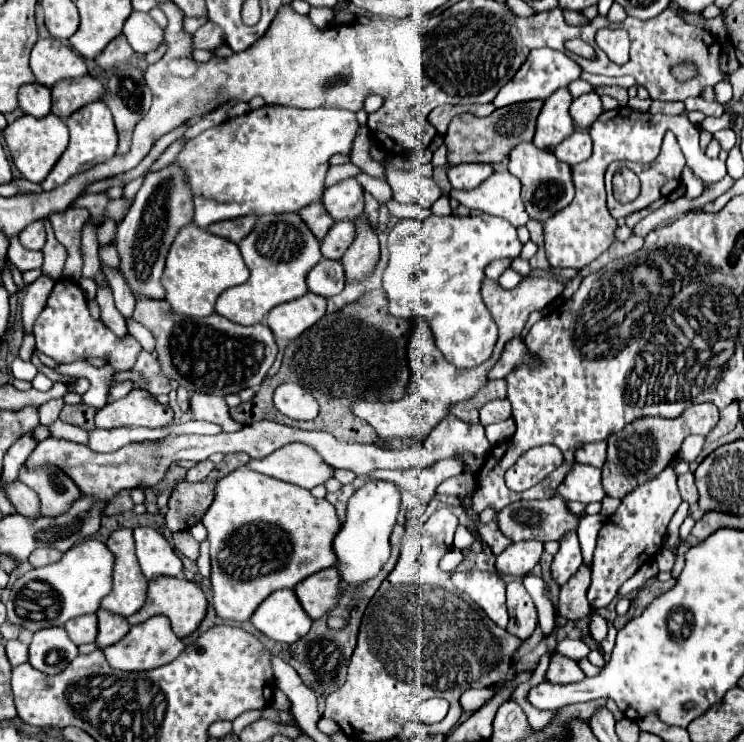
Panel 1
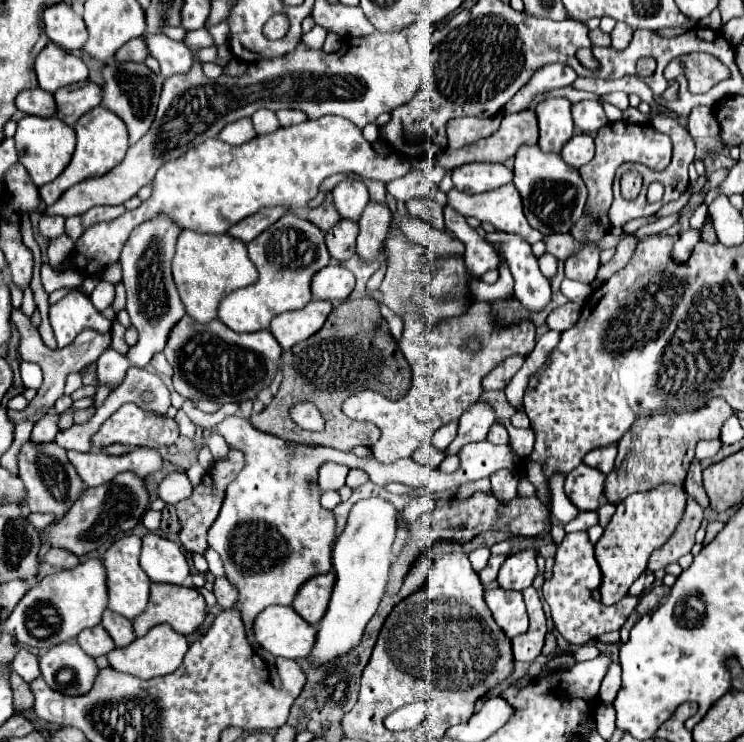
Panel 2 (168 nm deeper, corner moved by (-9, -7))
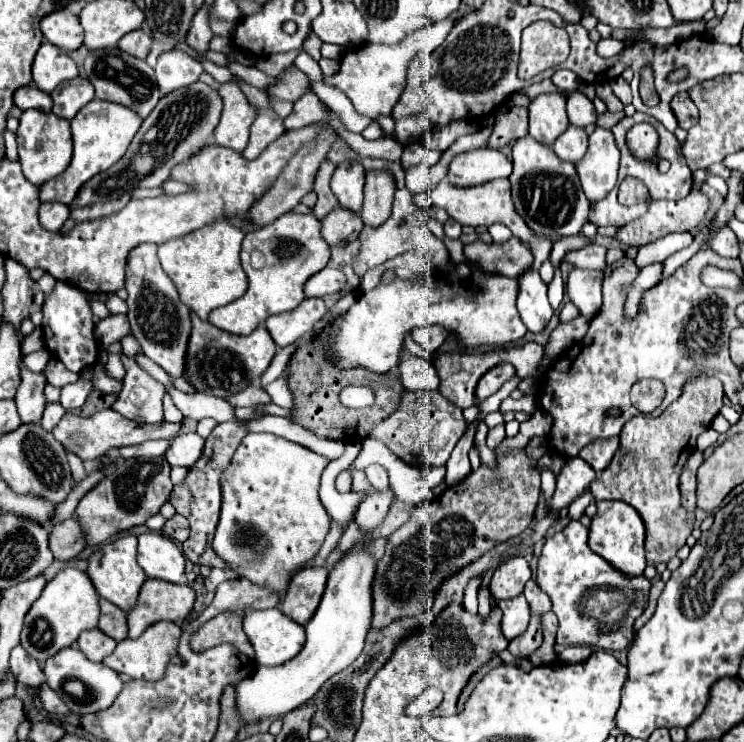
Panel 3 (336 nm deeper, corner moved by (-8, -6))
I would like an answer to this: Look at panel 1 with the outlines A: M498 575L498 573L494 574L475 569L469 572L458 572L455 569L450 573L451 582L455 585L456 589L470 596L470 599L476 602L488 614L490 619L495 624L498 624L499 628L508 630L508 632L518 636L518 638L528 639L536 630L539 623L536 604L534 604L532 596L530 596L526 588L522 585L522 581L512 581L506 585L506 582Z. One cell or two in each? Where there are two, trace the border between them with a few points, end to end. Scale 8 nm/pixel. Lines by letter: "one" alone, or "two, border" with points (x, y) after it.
A: two, border (507, 585), (505, 596), (508, 621), (505, 629)

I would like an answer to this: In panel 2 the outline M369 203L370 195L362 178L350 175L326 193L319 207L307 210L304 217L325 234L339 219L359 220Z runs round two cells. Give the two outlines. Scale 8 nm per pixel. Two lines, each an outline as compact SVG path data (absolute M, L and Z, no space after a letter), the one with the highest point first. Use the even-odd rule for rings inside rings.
M350 175L343 179L330 191L339 216L350 221L357 221L367 204L370 203L370 195L362 178Z
M331 192L326 193L325 200L321 202L319 207L307 210L304 217L307 218L308 221L311 221L311 223L314 223L324 234L326 231L329 231L339 219L342 219L335 207Z

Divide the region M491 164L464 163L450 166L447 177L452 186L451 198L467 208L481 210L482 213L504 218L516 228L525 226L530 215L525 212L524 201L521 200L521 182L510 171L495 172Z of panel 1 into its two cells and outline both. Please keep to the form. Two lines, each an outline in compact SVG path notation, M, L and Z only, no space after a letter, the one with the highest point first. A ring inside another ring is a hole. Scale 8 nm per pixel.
M464 163L450 166L447 177L453 189L471 191L495 172L491 164Z
M510 171L493 172L471 191L452 189L451 198L467 208L504 218L516 228L530 221L530 215L525 212L525 204L521 200L521 182Z

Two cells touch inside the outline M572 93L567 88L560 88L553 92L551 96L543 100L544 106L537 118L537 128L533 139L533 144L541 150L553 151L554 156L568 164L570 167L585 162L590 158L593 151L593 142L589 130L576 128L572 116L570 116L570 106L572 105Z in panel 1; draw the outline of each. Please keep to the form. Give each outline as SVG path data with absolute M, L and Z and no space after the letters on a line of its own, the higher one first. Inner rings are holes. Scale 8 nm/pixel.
M560 88L543 100L544 106L537 118L537 128L533 144L541 150L554 151L554 148L575 132L575 123L570 116L572 93Z
M576 128L572 136L566 138L566 140L554 148L553 153L560 162L564 162L571 167L588 160L592 151L593 142L589 130Z

